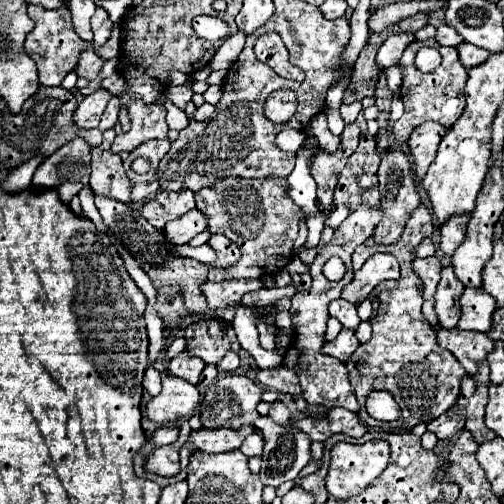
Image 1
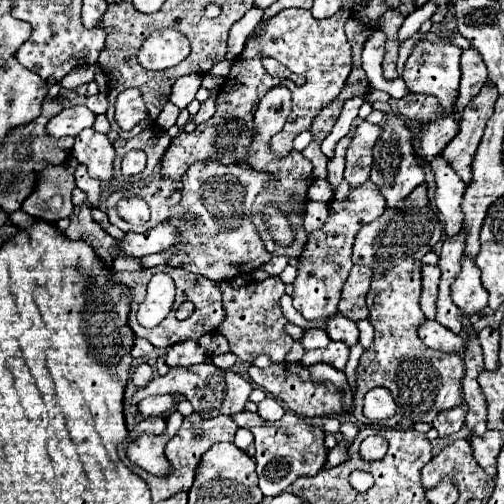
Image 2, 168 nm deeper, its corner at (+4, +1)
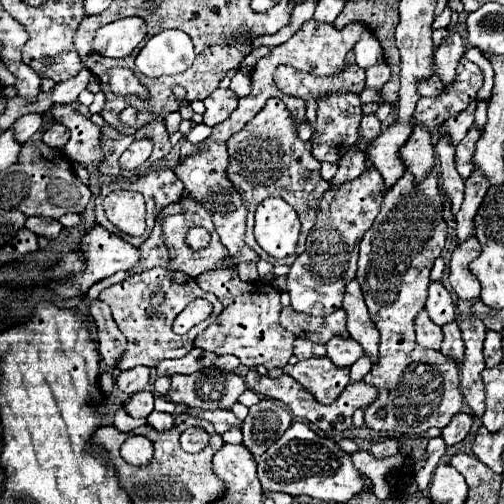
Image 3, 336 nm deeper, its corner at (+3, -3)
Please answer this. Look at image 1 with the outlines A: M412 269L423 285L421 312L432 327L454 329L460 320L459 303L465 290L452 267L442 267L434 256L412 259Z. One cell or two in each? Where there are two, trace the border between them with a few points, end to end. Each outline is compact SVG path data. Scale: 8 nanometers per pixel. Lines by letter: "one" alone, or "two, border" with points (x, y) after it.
A: two, border (442, 267), (434, 292), (433, 306), (438, 325)

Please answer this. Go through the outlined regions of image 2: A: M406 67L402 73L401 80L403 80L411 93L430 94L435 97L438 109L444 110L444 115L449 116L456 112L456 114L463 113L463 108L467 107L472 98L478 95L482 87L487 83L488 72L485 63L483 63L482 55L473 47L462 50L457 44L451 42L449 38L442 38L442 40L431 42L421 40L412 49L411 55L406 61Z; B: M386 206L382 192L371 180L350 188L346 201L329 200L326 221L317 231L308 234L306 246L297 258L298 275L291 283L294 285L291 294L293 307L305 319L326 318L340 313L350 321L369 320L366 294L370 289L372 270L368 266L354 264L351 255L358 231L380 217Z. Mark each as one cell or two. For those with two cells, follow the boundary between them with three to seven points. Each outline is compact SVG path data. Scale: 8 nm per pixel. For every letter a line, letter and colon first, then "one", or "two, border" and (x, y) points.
A: two, border (462, 50), (460, 54), (460, 80), (456, 101), (452, 108), (453, 111)
B: two, border (354, 264), (342, 285), (337, 312)

